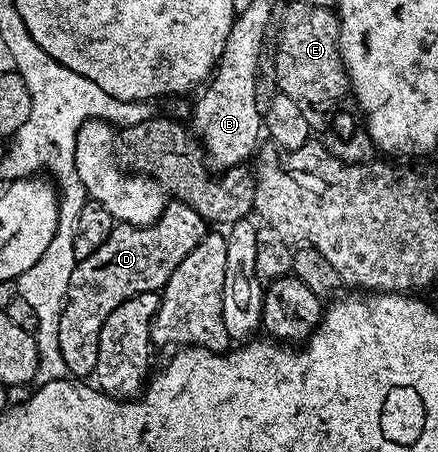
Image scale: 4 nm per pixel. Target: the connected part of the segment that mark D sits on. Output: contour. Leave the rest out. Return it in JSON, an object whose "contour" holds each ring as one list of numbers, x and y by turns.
{"contour":[[171,200,164,207,162,217,156,219,151,225,127,225,125,223,115,224,114,230,88,255,88,259,77,262,72,271,72,279,68,283,66,292,66,303,62,307,60,315,60,351,64,354,66,372,71,378,86,379,93,374,96,367,96,351,100,339,100,327,104,327,104,319,120,307,132,295,137,293,158,293,168,283,172,271,180,267,180,259,200,243,200,239,208,231,208,222,198,214,192,207,188,207,183,201]]}

